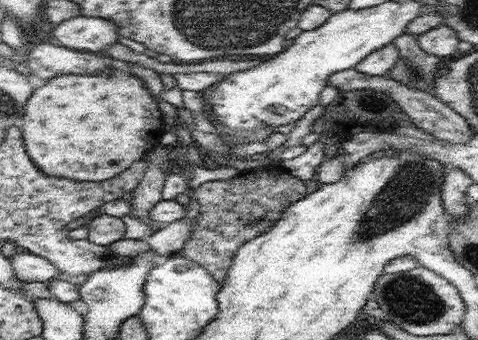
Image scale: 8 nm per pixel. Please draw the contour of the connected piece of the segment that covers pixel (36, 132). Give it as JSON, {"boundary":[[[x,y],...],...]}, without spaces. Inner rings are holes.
{"boundary":[[[108,67],[102,73],[94,75],[54,77],[44,87],[32,93],[25,107],[22,133],[26,151],[34,161],[34,165],[46,175],[58,175],[81,182],[101,182],[116,177],[144,154],[152,152],[165,132],[165,122],[162,121],[158,101],[144,87],[142,79],[130,73],[122,73],[114,67]]]}

